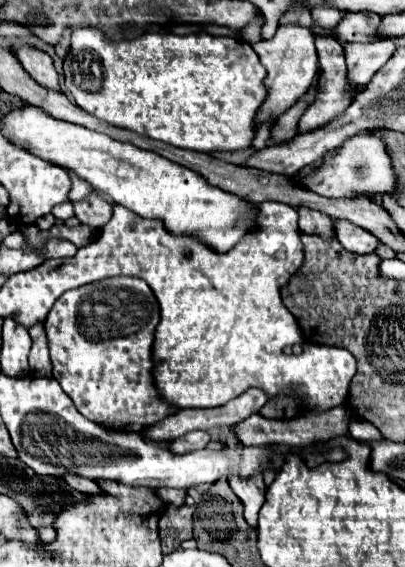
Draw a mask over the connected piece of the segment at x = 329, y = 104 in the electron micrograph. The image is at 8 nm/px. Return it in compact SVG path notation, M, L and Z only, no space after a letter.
M315 34L315 46L317 46L317 54L321 56L321 72L317 76L317 94L315 94L317 98L307 106L307 110L303 112L303 116L301 116L299 124L297 124L297 130L301 134L317 130L321 126L327 126L329 122L333 122L335 118L339 118L347 110L347 106L353 102L353 98L357 96L357 92L361 92L361 88L357 88L357 86L353 86L349 82L347 66L345 66L345 54L337 52L337 50L341 50L341 46L337 44L337 40L321 36L321 34Z

